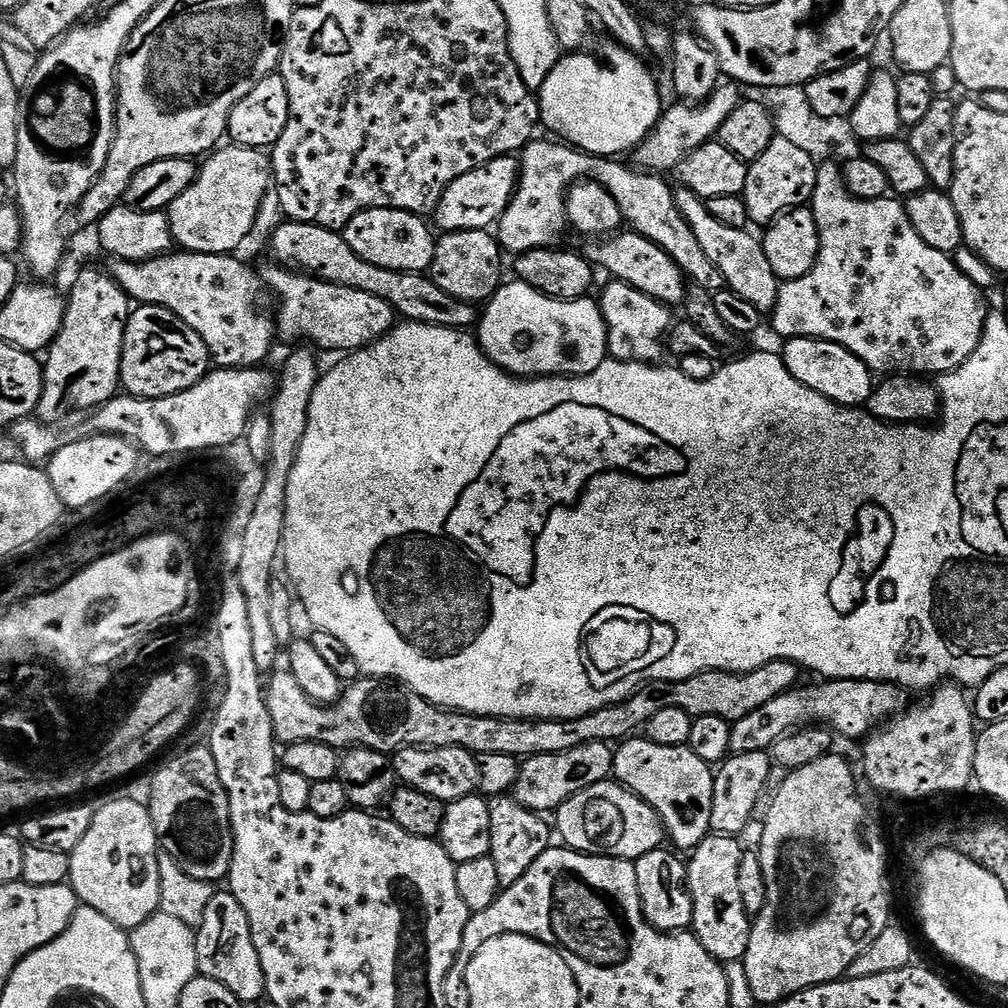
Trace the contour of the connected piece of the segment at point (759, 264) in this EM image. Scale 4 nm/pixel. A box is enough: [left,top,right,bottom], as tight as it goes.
[675,187,781,314]

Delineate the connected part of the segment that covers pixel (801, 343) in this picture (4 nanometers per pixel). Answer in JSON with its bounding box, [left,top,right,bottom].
[782,336,874,408]

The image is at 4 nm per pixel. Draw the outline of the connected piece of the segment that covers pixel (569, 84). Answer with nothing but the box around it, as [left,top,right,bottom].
[538,42,660,158]

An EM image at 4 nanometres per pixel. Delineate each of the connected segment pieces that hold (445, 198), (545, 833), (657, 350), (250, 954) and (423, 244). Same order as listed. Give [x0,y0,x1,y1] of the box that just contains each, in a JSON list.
[[434,155,520,232],[488,794,554,889],[598,280,674,364],[195,890,265,1006],[342,208,436,273]]

